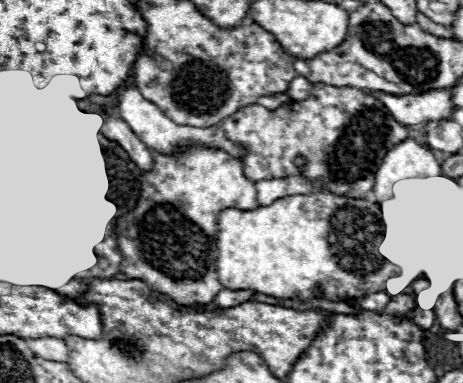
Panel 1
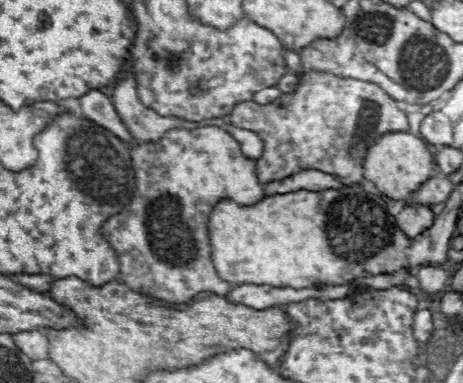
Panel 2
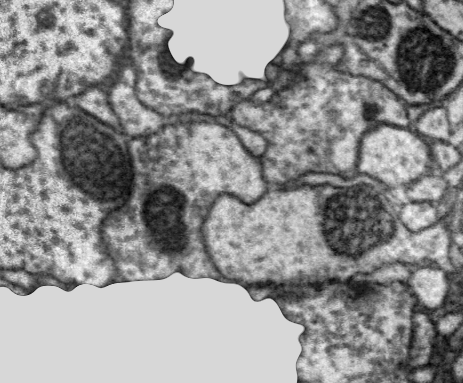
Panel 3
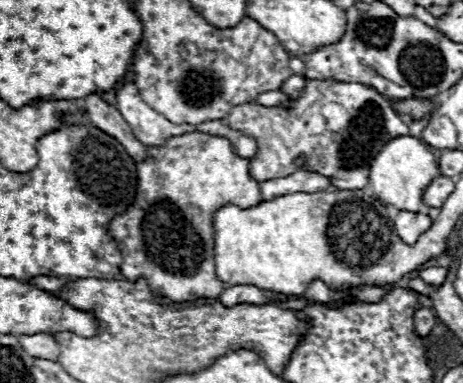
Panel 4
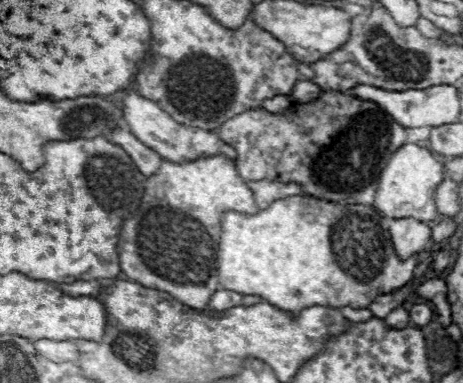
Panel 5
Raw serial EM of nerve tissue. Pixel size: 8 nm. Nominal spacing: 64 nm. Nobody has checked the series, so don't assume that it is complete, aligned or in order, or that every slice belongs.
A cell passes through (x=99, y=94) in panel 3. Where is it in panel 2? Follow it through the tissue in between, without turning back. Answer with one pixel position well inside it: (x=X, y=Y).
(x=97, y=107)

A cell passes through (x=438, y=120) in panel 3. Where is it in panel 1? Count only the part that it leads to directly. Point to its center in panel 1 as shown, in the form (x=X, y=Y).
(x=447, y=138)

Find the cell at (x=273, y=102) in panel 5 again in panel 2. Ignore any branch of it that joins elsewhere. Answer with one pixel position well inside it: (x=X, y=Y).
(x=268, y=95)

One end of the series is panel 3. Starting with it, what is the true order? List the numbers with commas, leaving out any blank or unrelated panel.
3, 2, 4, 1, 5

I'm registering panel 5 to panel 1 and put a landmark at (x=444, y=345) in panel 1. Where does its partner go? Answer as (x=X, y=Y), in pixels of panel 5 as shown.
(x=444, y=345)

